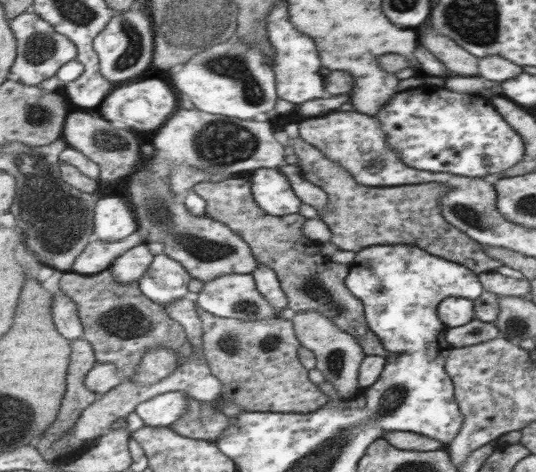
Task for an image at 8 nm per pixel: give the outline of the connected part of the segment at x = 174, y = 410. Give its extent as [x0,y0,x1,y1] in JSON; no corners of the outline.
[135,391,189,427]

